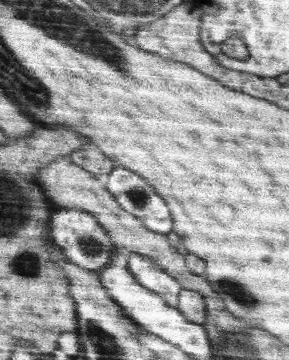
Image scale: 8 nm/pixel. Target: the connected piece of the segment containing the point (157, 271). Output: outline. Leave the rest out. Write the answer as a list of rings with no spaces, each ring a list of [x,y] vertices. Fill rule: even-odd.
[[[129,253],[128,268],[135,275],[135,279],[145,289],[158,293],[163,301],[176,307],[179,292],[183,289],[180,283],[163,271],[150,257],[140,253]]]

